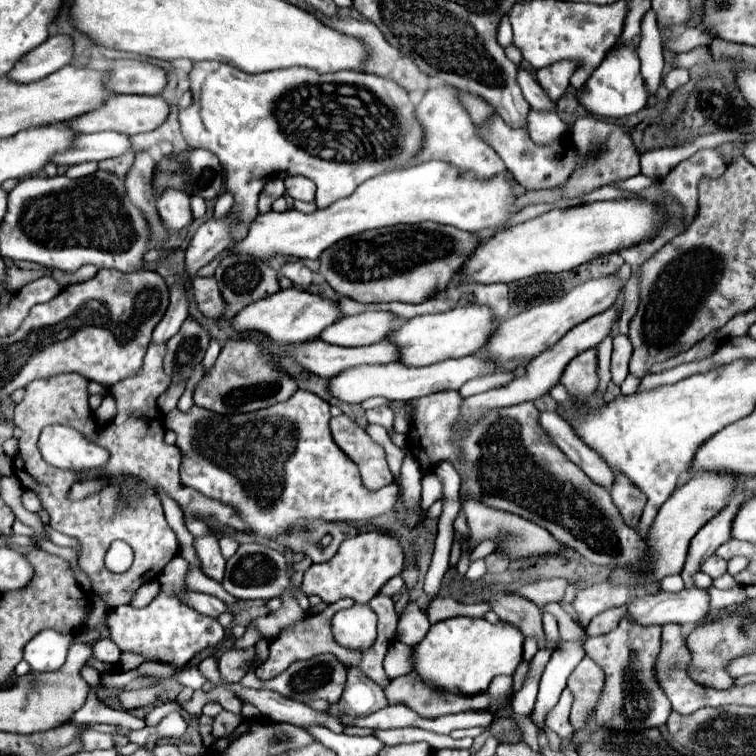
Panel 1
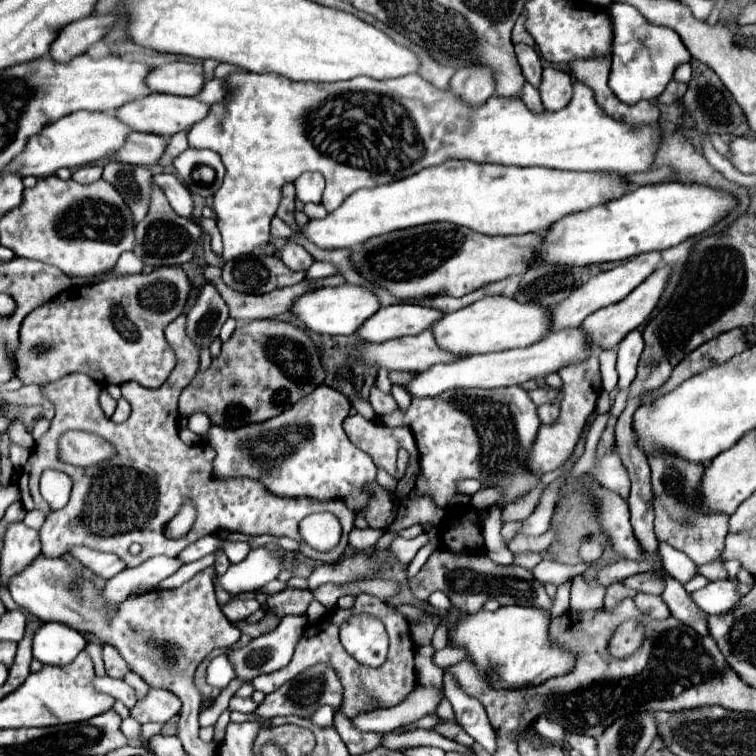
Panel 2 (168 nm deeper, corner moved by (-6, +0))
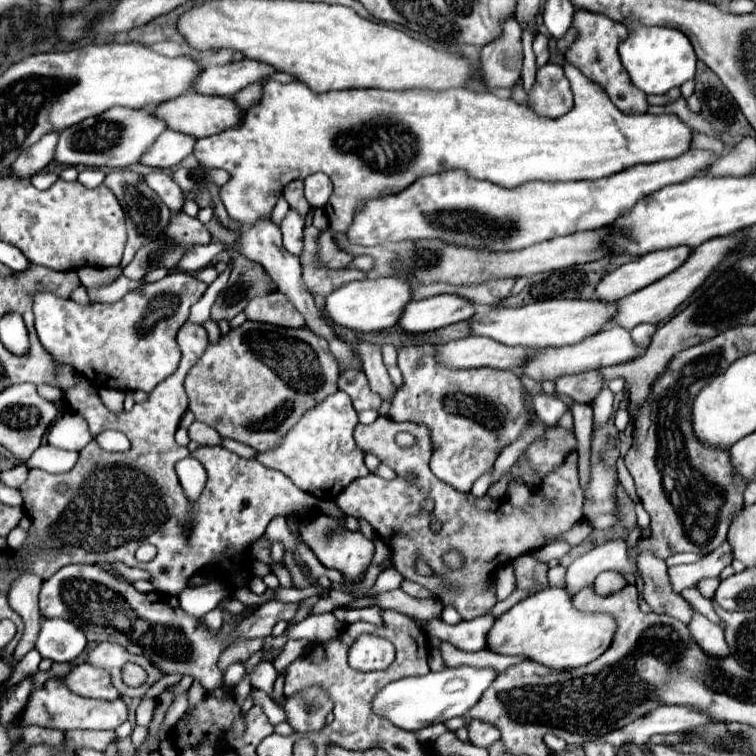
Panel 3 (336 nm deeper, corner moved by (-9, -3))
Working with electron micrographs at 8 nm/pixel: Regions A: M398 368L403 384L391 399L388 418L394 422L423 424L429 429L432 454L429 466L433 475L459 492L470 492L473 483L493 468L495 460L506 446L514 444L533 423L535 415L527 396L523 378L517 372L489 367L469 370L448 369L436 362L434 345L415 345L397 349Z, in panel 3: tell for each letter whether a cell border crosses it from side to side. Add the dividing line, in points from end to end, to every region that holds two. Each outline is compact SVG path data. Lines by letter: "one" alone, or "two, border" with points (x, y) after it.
A: one

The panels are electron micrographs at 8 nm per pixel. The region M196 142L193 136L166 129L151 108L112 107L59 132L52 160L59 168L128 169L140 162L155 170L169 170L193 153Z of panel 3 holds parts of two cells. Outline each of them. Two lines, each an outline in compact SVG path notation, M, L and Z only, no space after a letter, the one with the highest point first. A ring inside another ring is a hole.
M112 107L98 115L84 118L73 126L58 133L58 142L52 160L59 168L64 167L92 167L95 169L133 168L140 162L142 154L157 140L166 123L153 114L151 108L132 109L126 107Z
M166 129L142 154L140 163L155 170L169 170L193 153L196 142L193 136Z

